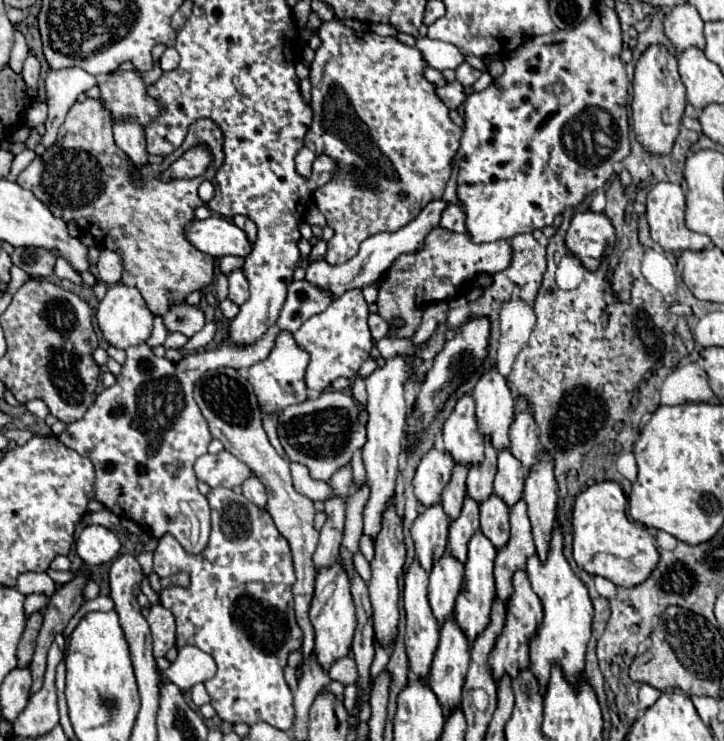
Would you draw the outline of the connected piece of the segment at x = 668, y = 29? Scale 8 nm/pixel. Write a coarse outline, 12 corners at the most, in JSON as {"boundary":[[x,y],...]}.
{"boundary":[[691,4],[675,6],[665,34],[677,52],[705,48],[703,20]]}

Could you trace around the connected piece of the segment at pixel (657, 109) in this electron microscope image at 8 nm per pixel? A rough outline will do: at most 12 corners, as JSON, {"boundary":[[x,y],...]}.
{"boundary":[[659,44],[635,64],[633,128],[673,148],[685,110],[677,58]]}

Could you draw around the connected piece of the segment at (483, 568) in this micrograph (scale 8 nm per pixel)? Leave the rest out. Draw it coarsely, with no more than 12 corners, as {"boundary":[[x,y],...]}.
{"boundary":[[469,540],[457,622],[469,642],[489,624],[497,548]]}

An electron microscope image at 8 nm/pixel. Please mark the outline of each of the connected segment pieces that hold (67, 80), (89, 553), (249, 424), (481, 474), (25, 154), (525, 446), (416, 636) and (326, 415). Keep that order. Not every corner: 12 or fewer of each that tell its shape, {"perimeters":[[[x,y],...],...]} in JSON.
{"perimeters":[[[83,68],[49,70],[49,118],[41,138],[55,144],[57,128],[77,96],[97,84]],[[89,524],[77,538],[77,554],[89,566],[119,554],[117,534]],[[247,370],[195,384],[213,438],[265,484],[267,512],[293,552],[303,656],[317,568],[313,502],[271,446]],[[485,436],[485,458],[469,466],[467,492],[481,502],[493,494],[497,450]],[[23,150],[13,160],[13,172],[7,178],[15,180],[19,172],[31,164],[35,150]],[[515,400],[509,450],[525,468],[537,456],[537,424],[529,404]],[[419,560],[405,572],[409,668],[425,678],[439,644],[429,574]],[[337,390],[277,416],[285,456],[329,482],[367,442]]]}

